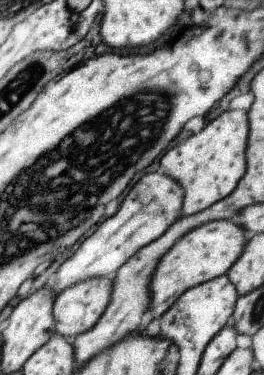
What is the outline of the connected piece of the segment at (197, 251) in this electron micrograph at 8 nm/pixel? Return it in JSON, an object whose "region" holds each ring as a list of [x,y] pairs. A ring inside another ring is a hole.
{"region":[[[219,219],[198,225],[177,239],[159,259],[150,278],[151,302],[146,317],[159,318],[187,289],[225,275],[246,245],[243,231],[234,220]]]}

